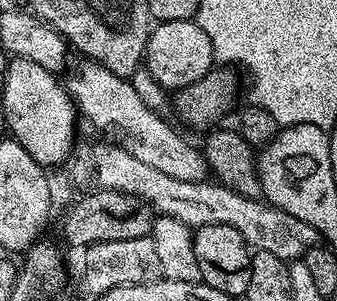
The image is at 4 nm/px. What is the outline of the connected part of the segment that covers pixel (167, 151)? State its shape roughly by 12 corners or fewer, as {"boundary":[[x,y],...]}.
{"boundary":[[83,63],[65,86],[84,120],[180,181],[204,152],[145,106],[130,80]]}

